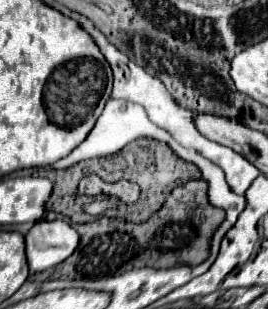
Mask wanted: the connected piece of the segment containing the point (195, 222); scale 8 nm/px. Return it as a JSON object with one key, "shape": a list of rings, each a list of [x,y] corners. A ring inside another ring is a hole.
{"shape":[[[203,179],[189,181],[175,187],[159,213],[145,223],[127,223],[123,219],[97,219],[95,223],[77,225],[81,235],[77,251],[53,269],[59,279],[81,279],[117,275],[137,267],[173,267],[173,265],[197,265],[203,263],[211,253],[211,237],[223,223],[225,211],[209,205],[207,183]],[[161,217],[161,231],[159,229]],[[115,233],[115,235],[109,235]],[[177,235],[177,241],[173,241]]]}

